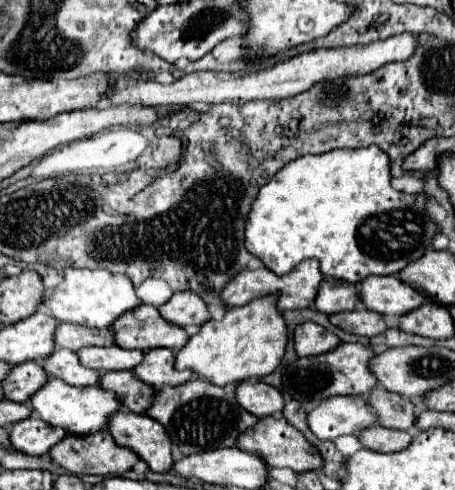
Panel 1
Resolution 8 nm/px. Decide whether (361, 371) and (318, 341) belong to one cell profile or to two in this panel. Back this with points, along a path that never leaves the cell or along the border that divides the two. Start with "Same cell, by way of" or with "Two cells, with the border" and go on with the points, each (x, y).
Two cells, with the border (298, 357), (315, 357), (315, 355), (322, 355), (323, 353), (333, 351), (333, 349), (336, 349), (342, 343)

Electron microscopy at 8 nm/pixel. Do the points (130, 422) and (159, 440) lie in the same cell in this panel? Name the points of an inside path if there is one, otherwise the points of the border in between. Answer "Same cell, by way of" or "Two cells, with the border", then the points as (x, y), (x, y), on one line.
Same cell, by way of (140, 439), (158, 438)

